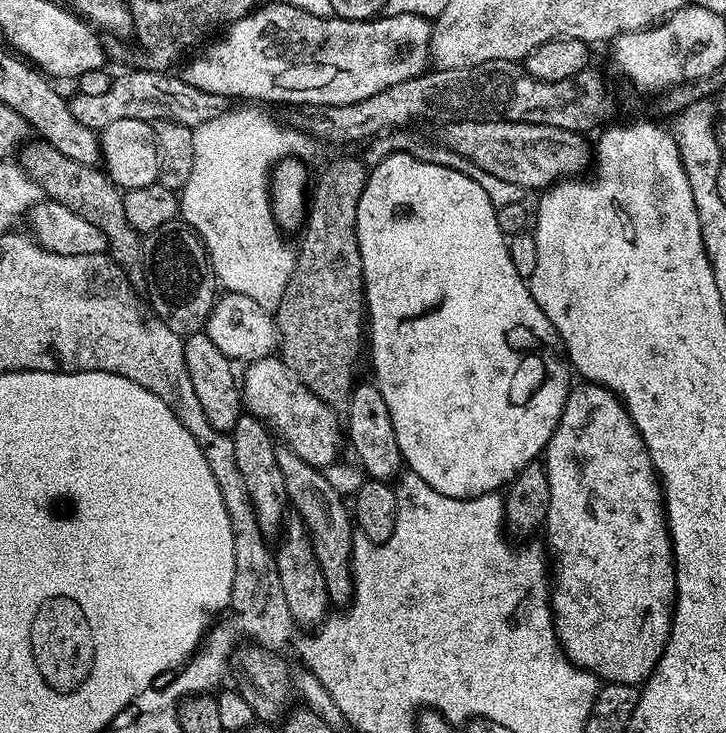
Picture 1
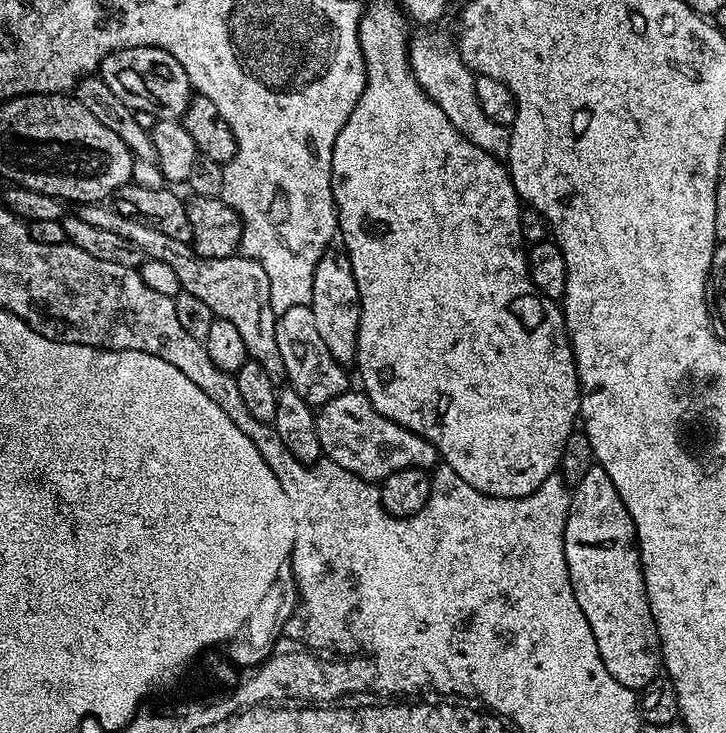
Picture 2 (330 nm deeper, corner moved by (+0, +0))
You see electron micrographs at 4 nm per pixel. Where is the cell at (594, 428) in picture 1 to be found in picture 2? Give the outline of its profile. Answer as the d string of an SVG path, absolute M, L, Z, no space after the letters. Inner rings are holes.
M599 466L586 470L586 478L571 489L564 549L574 598L594 630L594 642L598 642L606 670L622 686L645 688L662 672L660 639L640 569L636 527L622 498L618 498L618 490L614 490L614 482L610 482L610 474Z

